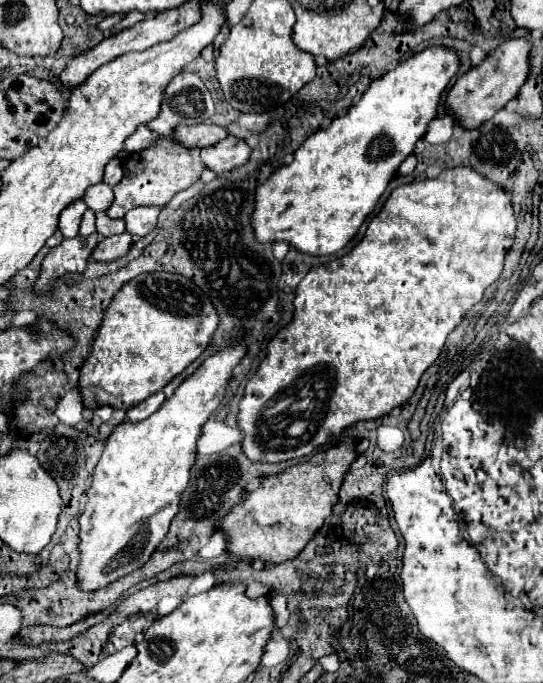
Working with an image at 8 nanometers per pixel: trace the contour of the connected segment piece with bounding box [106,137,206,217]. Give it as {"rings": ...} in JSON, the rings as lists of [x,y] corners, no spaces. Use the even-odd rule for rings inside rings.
{"rings":[[[160,137],[152,147],[130,153],[122,161],[122,169],[124,177],[118,185],[114,185],[114,203],[106,211],[108,217],[124,217],[126,211],[140,205],[156,205],[156,207],[168,205],[178,191],[188,189],[192,183],[196,183],[206,167],[200,159],[198,147],[186,149],[168,137]]]}

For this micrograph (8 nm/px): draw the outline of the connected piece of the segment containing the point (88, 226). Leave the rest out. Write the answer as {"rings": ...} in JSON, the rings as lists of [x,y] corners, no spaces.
{"rings":[[[86,209],[86,213],[82,215],[82,221],[80,221],[80,229],[78,229],[78,235],[80,237],[88,237],[92,233],[96,233],[96,225],[94,225],[94,213],[90,209]]]}

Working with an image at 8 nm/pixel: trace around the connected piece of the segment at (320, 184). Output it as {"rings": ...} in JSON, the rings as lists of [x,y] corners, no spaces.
{"rings":[[[428,47],[372,81],[360,101],[350,107],[344,117],[334,119],[326,129],[310,135],[294,153],[292,163],[276,169],[256,189],[256,207],[252,213],[252,229],[256,241],[284,241],[308,255],[328,255],[340,251],[356,235],[366,215],[374,209],[378,197],[396,175],[398,165],[412,153],[416,141],[426,133],[428,123],[436,117],[440,95],[446,89],[448,81],[456,75],[458,67],[458,55],[452,49]]]}

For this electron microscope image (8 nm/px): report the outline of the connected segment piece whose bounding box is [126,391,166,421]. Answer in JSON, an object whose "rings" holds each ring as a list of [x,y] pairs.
{"rings":[[[158,391],[158,393],[154,393],[154,395],[150,395],[148,399],[144,399],[142,403],[138,403],[138,405],[134,405],[134,407],[130,407],[128,411],[126,411],[126,419],[128,421],[142,421],[142,419],[146,419],[146,417],[150,417],[160,405],[162,405],[162,401],[164,401],[166,397],[164,397],[164,393],[162,391]]]}

